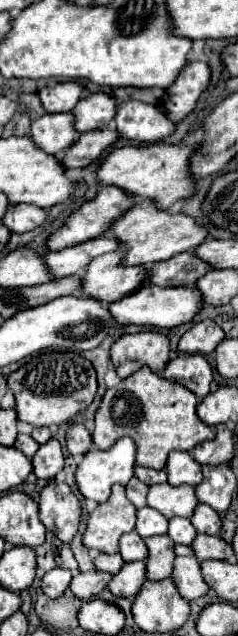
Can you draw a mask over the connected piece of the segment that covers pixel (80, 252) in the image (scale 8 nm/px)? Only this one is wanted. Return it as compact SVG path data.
M95 237L79 245L47 253L45 257L49 271L55 275L55 279L61 279L69 275L81 275L95 257L117 249L121 249L121 243L115 237Z

